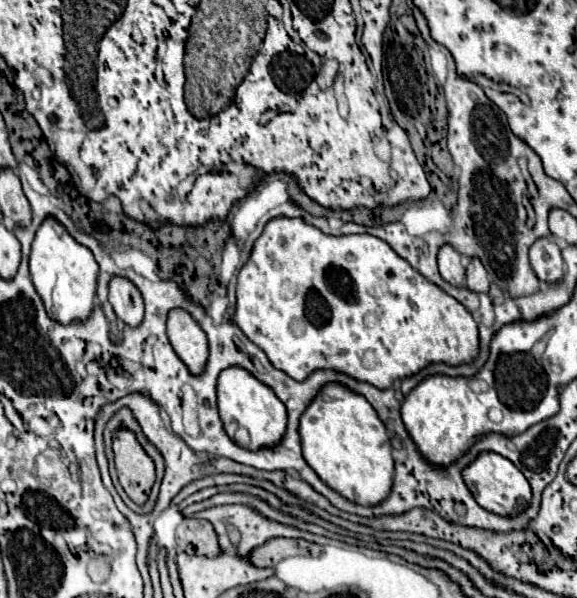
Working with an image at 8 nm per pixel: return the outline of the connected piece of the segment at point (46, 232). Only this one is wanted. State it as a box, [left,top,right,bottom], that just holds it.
[30,219,98,325]

